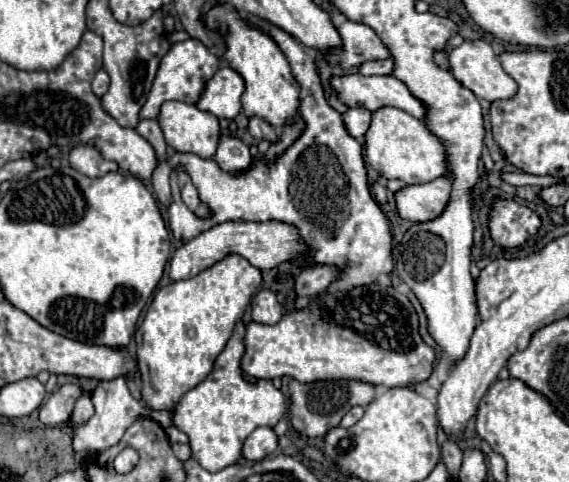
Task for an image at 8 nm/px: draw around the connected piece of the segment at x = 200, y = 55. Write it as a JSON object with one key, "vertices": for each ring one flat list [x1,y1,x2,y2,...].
{"vertices":[[188,39,182,43,172,45,172,49,164,55,160,61,160,69,156,73,152,91,148,95,146,105,140,111,142,119,154,119,160,115,160,107,166,101,184,101,184,103,198,103,200,95,204,93,204,83,220,69,220,61,216,55,212,55,200,41]]}

